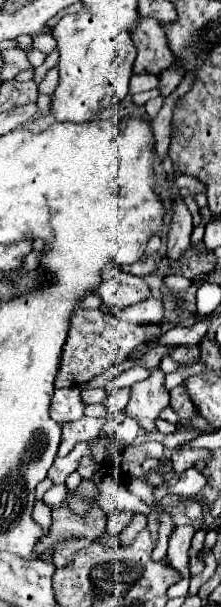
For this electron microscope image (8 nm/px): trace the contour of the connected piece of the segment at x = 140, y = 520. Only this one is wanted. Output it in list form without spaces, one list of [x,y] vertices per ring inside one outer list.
[[[135,514],[131,524],[119,534],[119,538],[107,538],[103,540],[103,546],[111,546],[111,548],[117,548],[117,544],[123,544],[123,542],[133,542],[133,538],[147,528],[147,518],[143,514]]]

